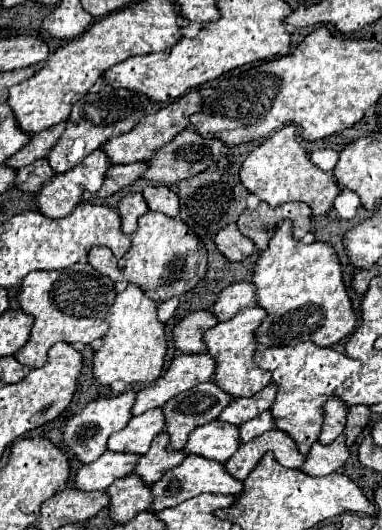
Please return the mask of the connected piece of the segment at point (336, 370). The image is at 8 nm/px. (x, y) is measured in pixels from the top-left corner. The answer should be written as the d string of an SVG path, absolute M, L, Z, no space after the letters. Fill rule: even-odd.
M305 341L295 347L259 349L253 355L253 363L265 371L271 371L273 385L277 385L277 397L271 405L275 427L287 433L303 455L307 455L307 451L319 437L323 425L323 403L333 397L333 391L347 377L355 375L361 367L359 361L337 353L331 347L317 347L311 341Z

